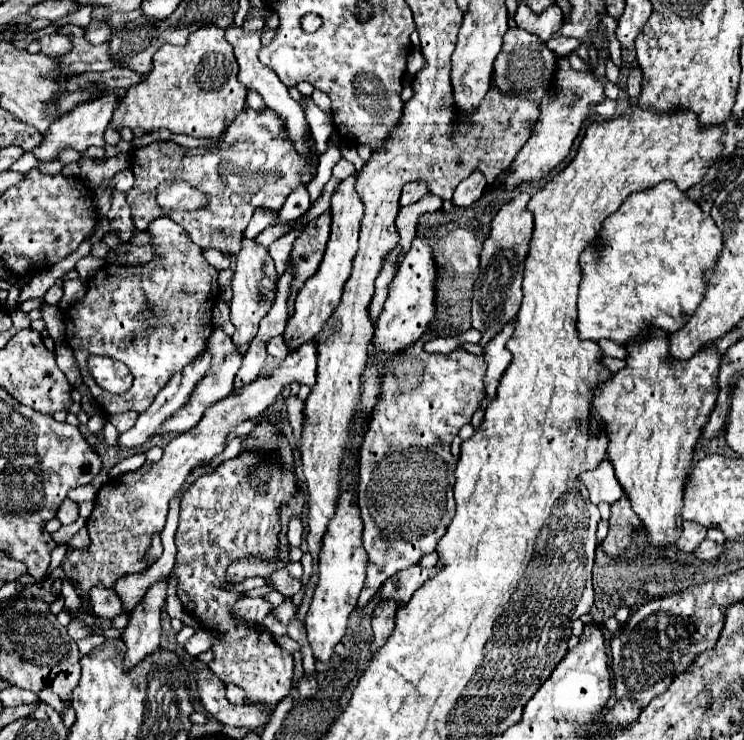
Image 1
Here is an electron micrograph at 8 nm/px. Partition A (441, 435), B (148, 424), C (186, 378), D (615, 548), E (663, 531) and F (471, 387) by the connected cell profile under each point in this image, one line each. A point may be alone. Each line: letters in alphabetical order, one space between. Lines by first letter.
A F
B C
D
E

